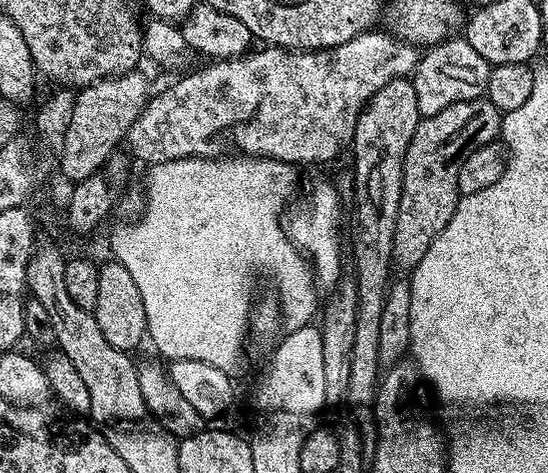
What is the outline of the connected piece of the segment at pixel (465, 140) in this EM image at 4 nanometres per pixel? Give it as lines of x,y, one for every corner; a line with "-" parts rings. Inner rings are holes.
484,97
472,101
450,103
438,115
421,117
417,130
406,150
402,175
401,201
394,227
391,264
398,270
411,271
430,251
430,243
438,239
438,231
450,223
461,196
458,191
458,170
462,163
478,151
478,147
493,144
500,133
502,114

